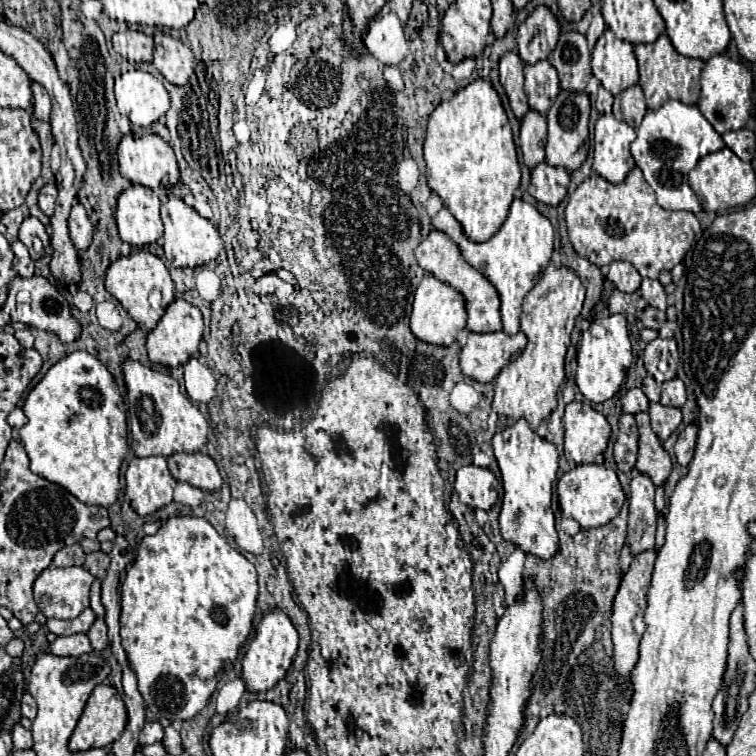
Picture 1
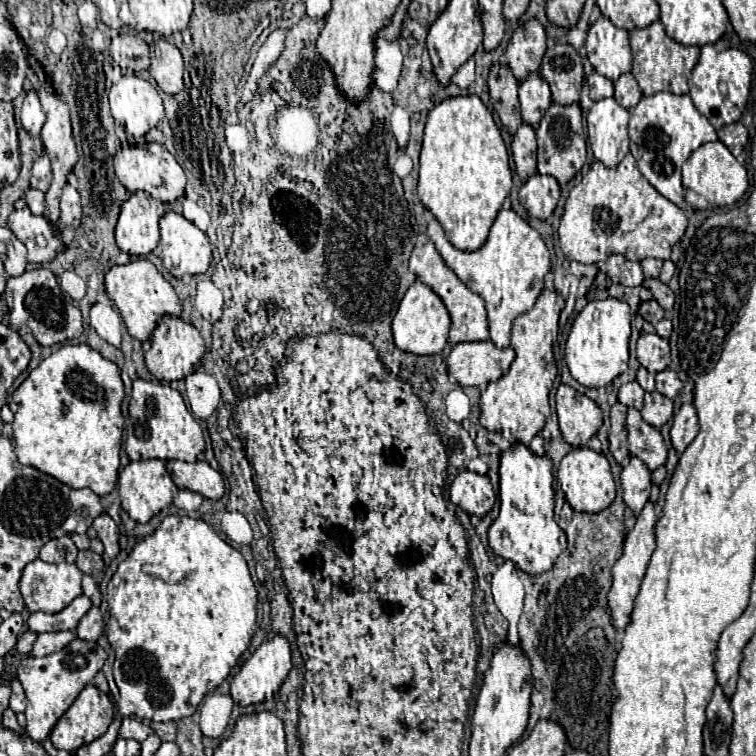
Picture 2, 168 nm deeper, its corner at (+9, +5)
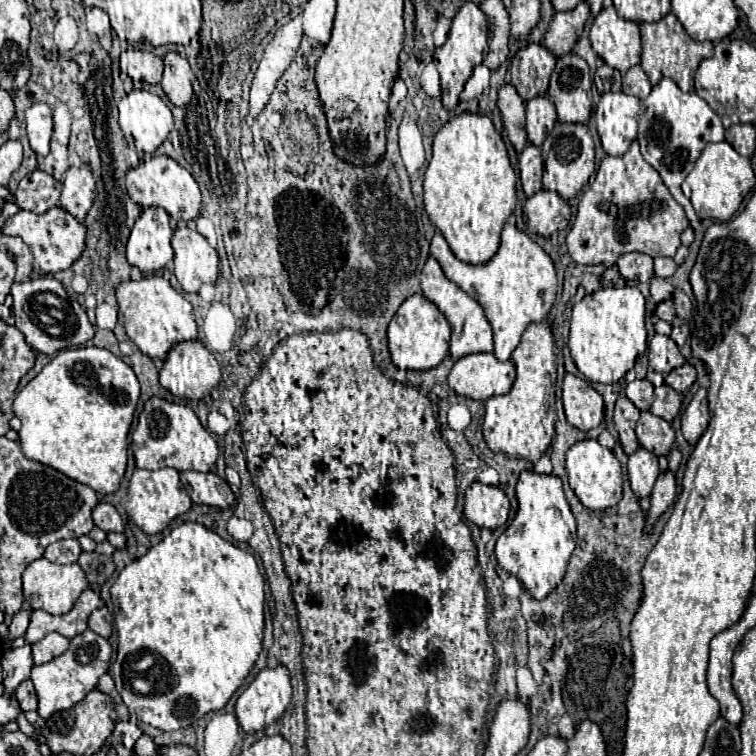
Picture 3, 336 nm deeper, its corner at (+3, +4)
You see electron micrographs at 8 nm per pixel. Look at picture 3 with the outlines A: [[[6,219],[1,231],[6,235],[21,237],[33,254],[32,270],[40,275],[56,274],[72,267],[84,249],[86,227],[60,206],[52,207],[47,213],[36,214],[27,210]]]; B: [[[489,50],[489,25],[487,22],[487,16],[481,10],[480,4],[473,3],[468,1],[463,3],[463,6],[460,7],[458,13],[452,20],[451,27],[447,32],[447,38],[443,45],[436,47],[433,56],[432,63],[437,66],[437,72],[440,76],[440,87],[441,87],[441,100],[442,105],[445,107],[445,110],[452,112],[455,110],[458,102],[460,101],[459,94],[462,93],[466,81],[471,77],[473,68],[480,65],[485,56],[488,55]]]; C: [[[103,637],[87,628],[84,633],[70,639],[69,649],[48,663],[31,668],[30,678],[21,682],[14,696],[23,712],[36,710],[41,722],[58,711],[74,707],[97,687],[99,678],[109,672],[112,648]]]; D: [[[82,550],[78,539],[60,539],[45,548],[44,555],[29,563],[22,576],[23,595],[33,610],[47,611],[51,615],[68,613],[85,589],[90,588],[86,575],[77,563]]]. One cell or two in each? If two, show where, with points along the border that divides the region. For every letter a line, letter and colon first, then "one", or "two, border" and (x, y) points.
A: one
B: one
C: two, border (30, 677), (37, 697), (36, 709)
D: two, border (41, 556), (55, 563), (76, 563)

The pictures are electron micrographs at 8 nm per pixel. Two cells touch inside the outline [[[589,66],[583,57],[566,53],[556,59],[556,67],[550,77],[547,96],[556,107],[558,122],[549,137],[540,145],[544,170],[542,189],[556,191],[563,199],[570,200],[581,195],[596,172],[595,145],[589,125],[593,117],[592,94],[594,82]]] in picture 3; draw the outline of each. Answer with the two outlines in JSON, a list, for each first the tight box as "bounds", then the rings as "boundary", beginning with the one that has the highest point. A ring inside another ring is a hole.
[{"bounds":[547,53,594,123],"boundary":[[[566,53],[556,59],[547,96],[556,107],[558,122],[589,123],[593,117],[594,82],[583,57]]]},{"bounds":[540,122,596,200],"boundary":[[[556,122],[549,137],[540,145],[544,170],[542,173],[542,189],[556,191],[563,199],[570,200],[581,195],[596,172],[595,145],[591,137],[589,123]]]}]

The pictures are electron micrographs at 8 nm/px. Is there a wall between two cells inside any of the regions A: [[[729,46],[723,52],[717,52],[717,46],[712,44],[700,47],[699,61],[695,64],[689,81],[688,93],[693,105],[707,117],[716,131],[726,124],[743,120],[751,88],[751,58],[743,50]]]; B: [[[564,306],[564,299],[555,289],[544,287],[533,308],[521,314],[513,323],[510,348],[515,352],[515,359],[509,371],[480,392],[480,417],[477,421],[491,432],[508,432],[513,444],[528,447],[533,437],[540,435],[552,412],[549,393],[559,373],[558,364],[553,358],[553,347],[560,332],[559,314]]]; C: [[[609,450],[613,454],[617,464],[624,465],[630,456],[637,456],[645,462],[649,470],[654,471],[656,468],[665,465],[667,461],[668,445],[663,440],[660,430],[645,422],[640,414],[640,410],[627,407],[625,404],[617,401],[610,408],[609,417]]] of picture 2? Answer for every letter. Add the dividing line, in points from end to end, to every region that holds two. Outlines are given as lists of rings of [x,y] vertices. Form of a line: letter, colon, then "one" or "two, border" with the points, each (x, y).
A: one
B: one
C: two, border (628, 407), (625, 424), (628, 441), (627, 448), (630, 455)

